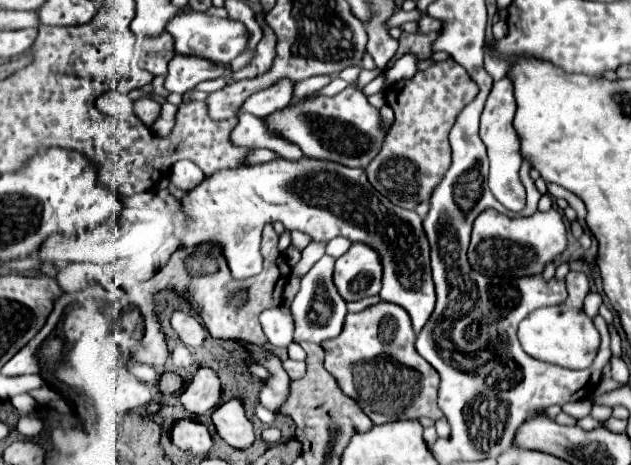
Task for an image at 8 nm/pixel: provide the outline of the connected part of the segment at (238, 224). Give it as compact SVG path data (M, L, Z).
M303 156L303 158L297 160L297 162L289 162L289 160L285 160L285 158L275 158L275 160L265 162L265 164L239 166L239 168L225 168L225 170L219 170L219 172L215 172L215 174L203 178L203 182L201 182L199 186L195 186L189 194L185 194L185 198L183 198L183 214L185 214L185 220L183 220L183 230L181 230L181 236L179 236L179 238L173 234L173 226L169 224L169 254L167 254L167 256L165 256L165 252L163 252L163 254L157 252L157 236L151 236L151 230L149 230L149 236L147 236L147 234L145 234L145 236L133 236L133 246L127 246L127 248L125 248L125 246L123 246L123 248L117 246L117 254L119 254L119 256L113 256L113 258L119 258L119 262L121 262L121 264L117 266L117 270L121 270L121 268L123 268L123 270L133 270L135 278L143 278L143 280L145 280L145 278L151 278L159 268L163 268L163 266L167 264L169 256L175 252L175 248L181 248L181 244L183 244L185 248L197 248L199 244L211 242L211 244L217 244L217 246L221 248L221 252L223 252L223 256L225 256L225 260L227 260L227 266L229 266L233 278L235 278L235 280L245 280L245 278L251 278L251 276L259 274L263 269L263 257L260 252L263 226L265 226L265 224L273 224L273 222L281 222L287 230L299 230L299 232L311 236L311 242L329 242L331 238L345 236L345 238L349 238L351 242L365 242L365 244L371 244L375 250L379 250L379 254L383 256L383 268L385 268L385 270L383 270L383 272L385 272L385 274L383 274L383 288L381 288L379 296L381 296L381 300L385 300L385 302L393 302L393 304L403 306L403 308L407 310L407 314L411 316L413 330L415 330L417 334L423 330L423 326L429 322L429 318L431 318L431 314L433 314L433 310L435 310L437 296L435 296L435 284L433 284L431 266L429 266L429 244L427 244L427 238L425 238L425 232L423 232L423 226L421 226L421 218L417 216L417 212L413 212L413 210L403 210L403 208L391 204L391 200L387 200L385 196L377 194L377 192L373 190L373 186L369 184L367 174L365 174L363 168L347 168L347 166L343 166L343 164L335 164L335 162L329 162L329 160L315 160L315 158L307 158L307 156Z

